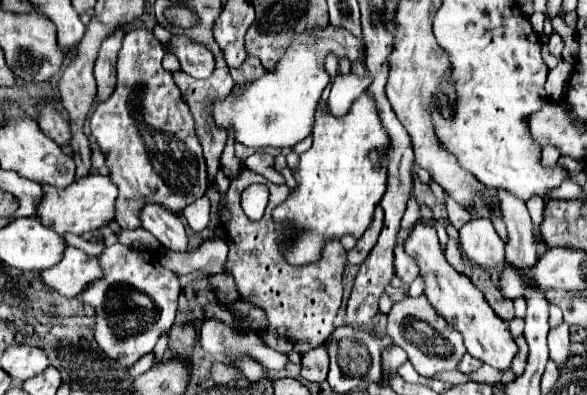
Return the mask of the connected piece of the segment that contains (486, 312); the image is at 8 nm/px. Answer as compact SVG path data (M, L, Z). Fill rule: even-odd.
M417 221L413 233L409 235L409 241L405 241L405 251L417 261L419 269L421 269L421 277L425 281L425 297L429 297L429 303L445 317L445 321L449 325L453 325L459 333L463 333L465 337L465 347L467 351L495 367L495 369L511 369L511 361L517 355L517 345L509 333L507 321L499 319L495 315L495 311L489 307L489 303L485 301L483 293L461 273L457 273L445 259L441 247L439 247L439 239L433 227L421 225Z

